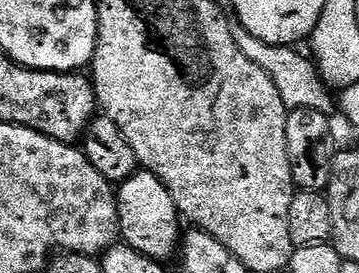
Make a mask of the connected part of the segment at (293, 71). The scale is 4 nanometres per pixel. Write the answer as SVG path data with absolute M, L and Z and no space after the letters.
M237 20L229 21L230 34L234 37L239 50L245 54L255 65L262 67L262 70L269 74L270 80L278 89L278 94L282 97L282 102L289 111L294 109L310 108L324 115L330 116L335 113L336 100L319 74L316 72L315 64L311 59L296 52L293 47L276 47L273 44L262 42L261 39L254 38L252 34Z

